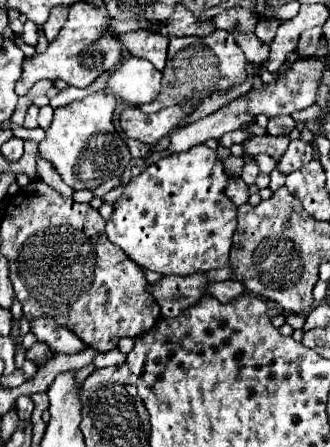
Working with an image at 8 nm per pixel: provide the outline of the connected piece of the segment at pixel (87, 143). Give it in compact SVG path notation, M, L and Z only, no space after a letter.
M104 91L92 93L82 101L74 101L66 107L54 111L50 129L46 131L44 141L40 143L40 155L58 171L62 181L78 189L96 189L112 177L120 177L128 165L130 151L124 145L124 139L118 137L112 117L116 109L116 99Z

